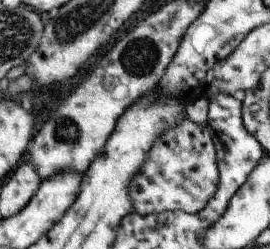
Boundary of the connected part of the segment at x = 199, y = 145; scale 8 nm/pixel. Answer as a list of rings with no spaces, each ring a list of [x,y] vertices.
[[[185,117],[153,143],[140,171],[132,180],[128,193],[134,213],[138,215],[163,211],[195,214],[203,210],[215,194],[218,183],[217,159],[209,131]]]

